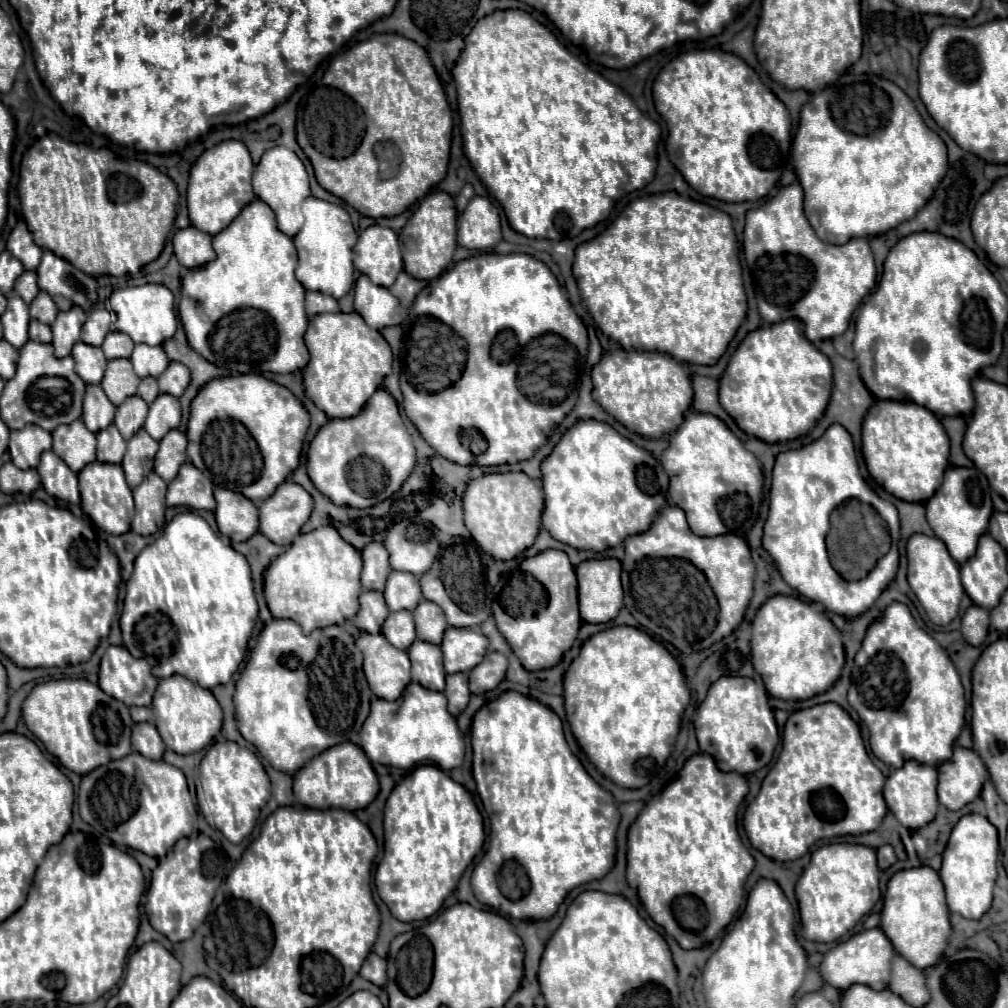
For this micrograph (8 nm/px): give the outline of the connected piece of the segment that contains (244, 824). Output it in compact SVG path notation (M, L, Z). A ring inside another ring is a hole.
M228 740L212 744L200 762L200 784L206 796L204 812L210 826L218 828L230 842L242 842L254 830L260 808L270 798L270 780L256 754Z

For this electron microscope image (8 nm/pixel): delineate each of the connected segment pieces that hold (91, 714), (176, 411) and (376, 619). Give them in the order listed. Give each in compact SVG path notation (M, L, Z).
M62 678L34 686L22 704L22 718L46 750L60 758L68 770L80 776L132 752L132 718L128 714L128 706L106 696L98 684L92 684L86 678Z
M160 394L158 400L150 404L148 418L146 418L146 432L154 438L160 440L168 430L178 428L180 424L180 402L176 396L170 394Z
M362 592L360 594L360 610L354 616L354 624L370 634L378 634L390 610L382 600L382 592Z

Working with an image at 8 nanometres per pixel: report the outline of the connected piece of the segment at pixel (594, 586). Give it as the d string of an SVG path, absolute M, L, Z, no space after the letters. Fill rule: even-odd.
M594 558L576 566L580 616L584 622L608 622L622 608L620 562L616 558Z

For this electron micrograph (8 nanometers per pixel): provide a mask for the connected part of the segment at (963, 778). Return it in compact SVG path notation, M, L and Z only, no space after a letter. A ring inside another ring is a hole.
M954 746L952 758L938 764L938 800L948 810L972 802L986 780L986 766L974 750Z

